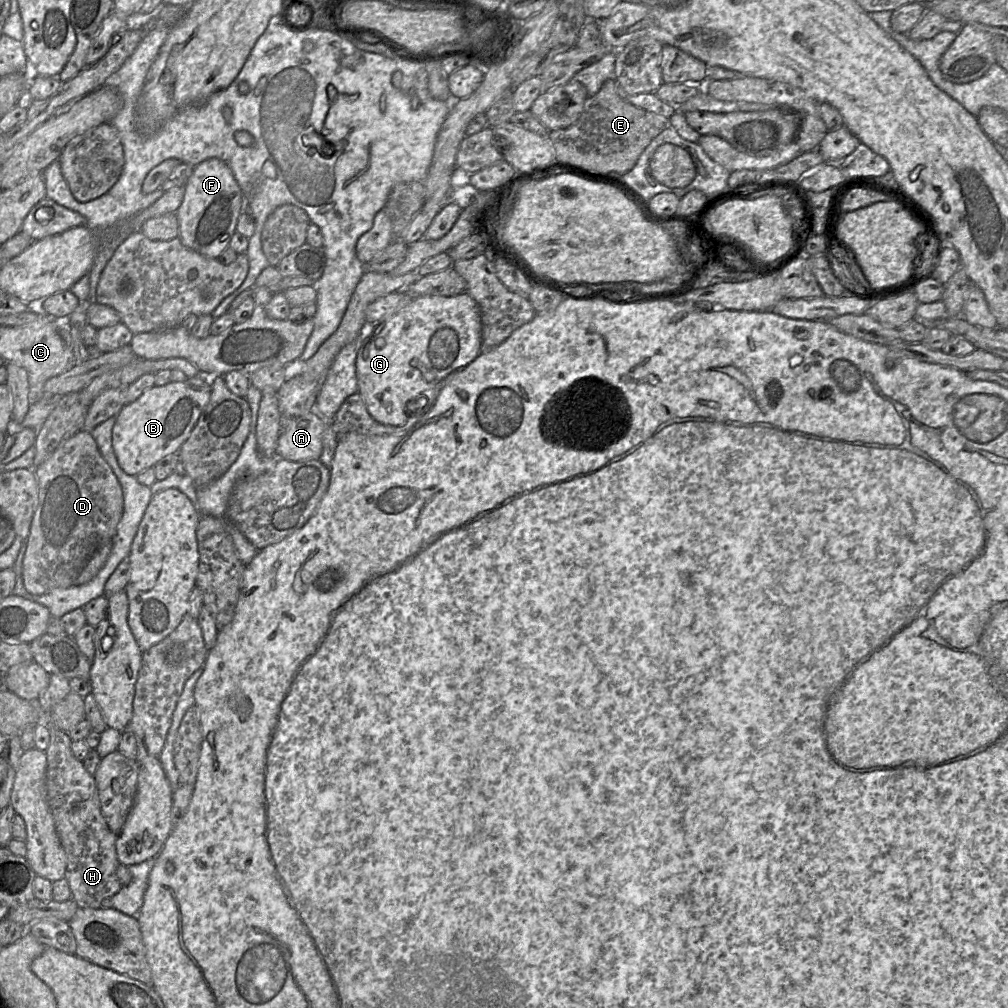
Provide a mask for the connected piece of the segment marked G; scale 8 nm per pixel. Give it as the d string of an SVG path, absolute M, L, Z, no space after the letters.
M462 293L452 297L445 296L418 296L413 297L412 301L403 309L395 314L377 321L375 324L371 324L367 328L367 337L363 341L360 349L358 350L356 358L356 376L358 382L358 392L361 394L365 406L371 415L377 422L390 425L399 426L404 425L409 420L409 411L416 408L425 409L426 406L432 407L434 404L428 404L428 399L423 398L423 393L429 389L439 388L439 391L444 386L446 379L453 375L456 371L466 367L472 361L474 361L481 353L482 343L482 323L480 317L480 311L477 303L467 293Z

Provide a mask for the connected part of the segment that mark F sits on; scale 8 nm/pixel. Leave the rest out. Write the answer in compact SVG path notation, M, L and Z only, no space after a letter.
M219 158L206 159L194 167L185 186L184 200L176 212L179 221L179 238L186 247L216 259L229 246L236 232L238 218L244 211L246 211L246 199L231 168Z

